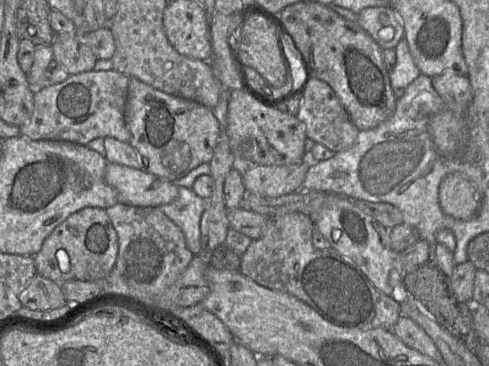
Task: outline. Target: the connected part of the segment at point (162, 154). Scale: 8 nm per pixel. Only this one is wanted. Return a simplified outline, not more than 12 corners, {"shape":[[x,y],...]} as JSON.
{"shape":[[129,76],[125,121],[144,170],[210,163],[213,111]]}

